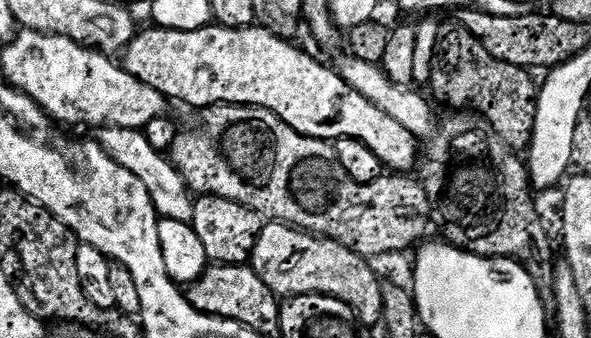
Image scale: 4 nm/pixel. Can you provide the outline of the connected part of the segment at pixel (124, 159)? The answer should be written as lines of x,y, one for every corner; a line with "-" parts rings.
104,126
97,132
100,133
94,136
95,143
107,152
111,160
118,162
118,166
130,170
130,174
134,174
134,178
138,178
142,186
146,186
153,206
163,219
178,222
191,221
194,196
189,189
188,181
165,153
154,150
154,146
150,146
150,142
141,129

